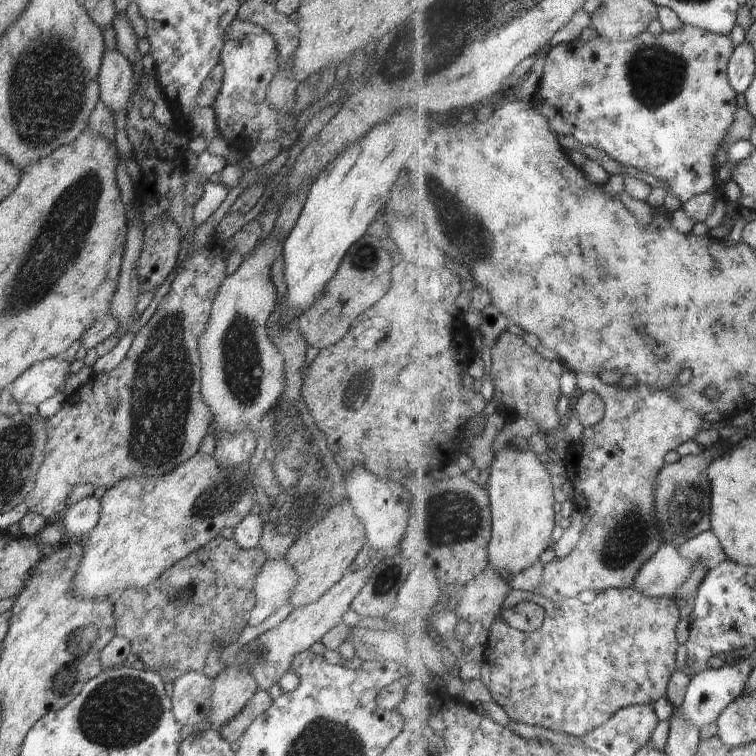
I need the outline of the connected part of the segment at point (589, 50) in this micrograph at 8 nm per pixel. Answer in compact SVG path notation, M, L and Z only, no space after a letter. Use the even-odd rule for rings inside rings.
M692 24L685 25L678 32L668 32L664 29L662 34L653 34L648 29L644 34L626 41L614 42L599 35L591 41L583 41L582 38L578 38L572 42L560 43L553 47L545 58L545 73L541 82L542 88L540 88L540 102L542 102L540 112L544 112L544 116L548 117L552 132L558 136L572 136L584 146L604 150L611 158L624 166L635 166L639 170L650 172L657 179L666 180L673 188L674 194L680 196L686 203L694 199L696 195L709 193L716 186L716 156L719 155L724 140L727 140L728 132L731 131L736 120L736 112L739 111L738 92L732 86L729 76L729 63L732 55L735 54L735 48L730 34L708 32L708 30L692 26Z

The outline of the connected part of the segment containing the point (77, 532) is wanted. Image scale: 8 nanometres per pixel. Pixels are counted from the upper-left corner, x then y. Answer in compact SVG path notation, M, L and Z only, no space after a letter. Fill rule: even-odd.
M94 496L83 498L74 504L67 505L60 516L60 524L64 528L69 542L85 539L100 520L100 500Z

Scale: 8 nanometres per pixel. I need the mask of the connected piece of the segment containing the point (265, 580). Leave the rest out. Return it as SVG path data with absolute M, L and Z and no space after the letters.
M286 558L266 560L256 576L254 592L256 604L250 613L249 626L258 626L276 610L286 605L298 578Z

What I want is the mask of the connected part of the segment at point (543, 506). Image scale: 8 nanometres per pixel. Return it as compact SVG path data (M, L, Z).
M508 444L504 450L494 454L490 466L490 476L487 490L491 496L493 510L493 537L490 547L492 567L499 567L507 576L518 575L526 568L540 562L542 554L552 547L559 532L556 510L554 510L554 486L552 484L551 470L545 457L536 454L529 448L521 450Z

